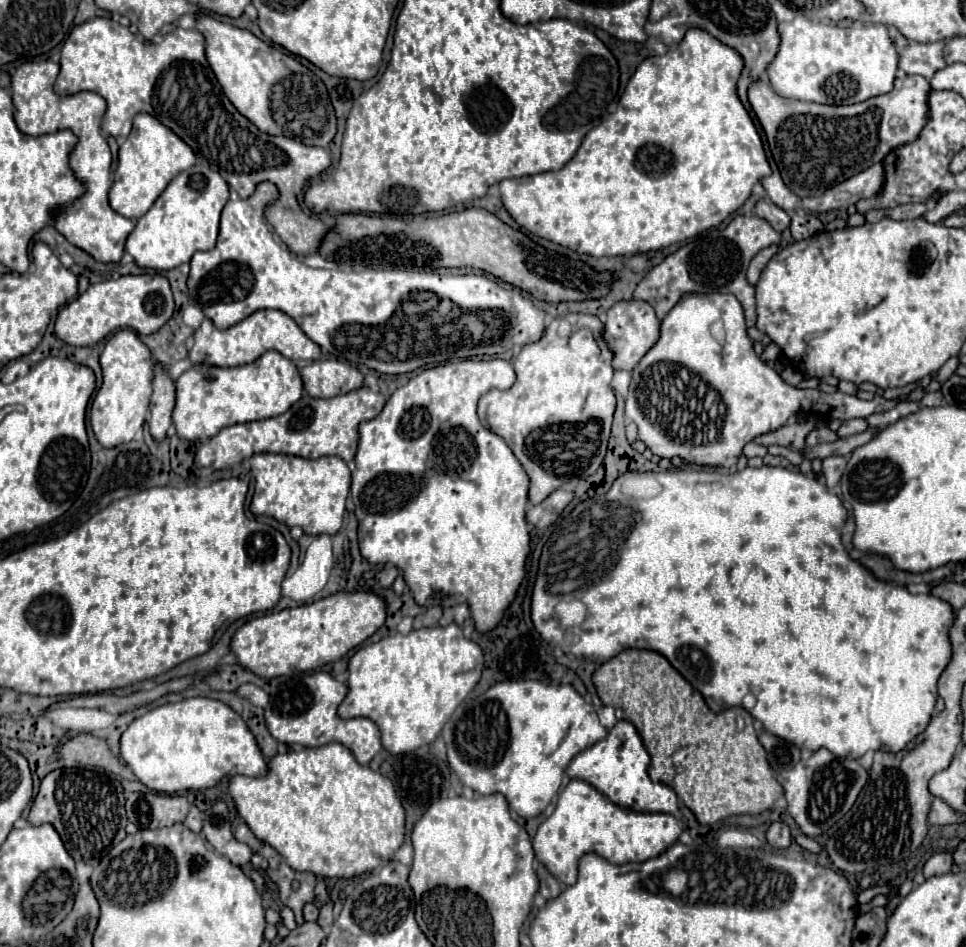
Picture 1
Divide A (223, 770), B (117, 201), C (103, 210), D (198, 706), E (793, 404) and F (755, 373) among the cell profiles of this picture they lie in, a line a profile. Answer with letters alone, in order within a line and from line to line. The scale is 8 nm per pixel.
A D
B
C
E F

